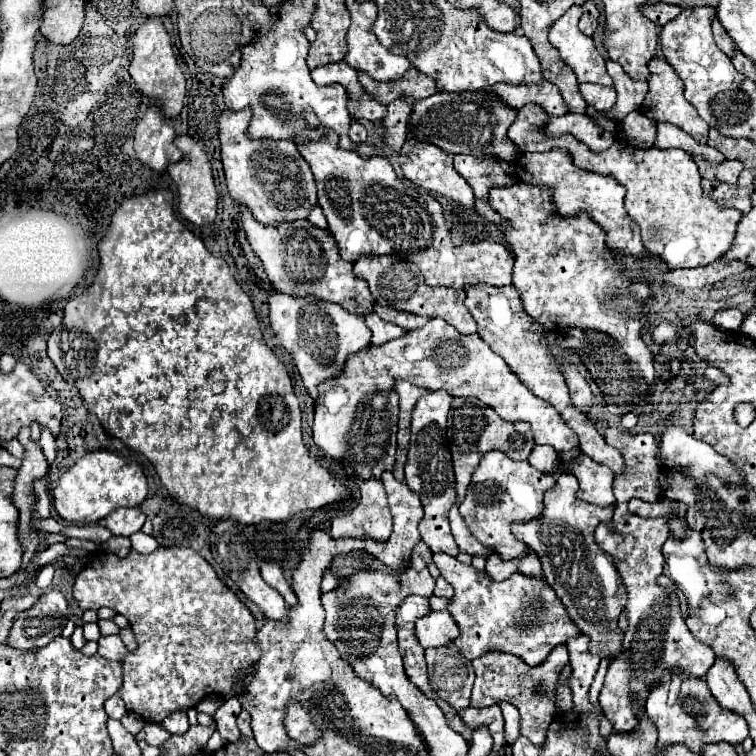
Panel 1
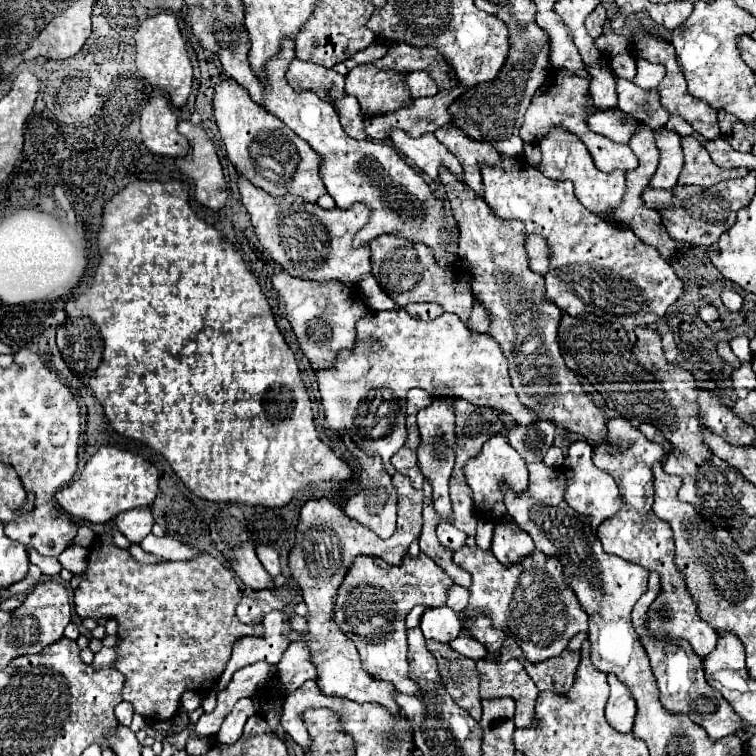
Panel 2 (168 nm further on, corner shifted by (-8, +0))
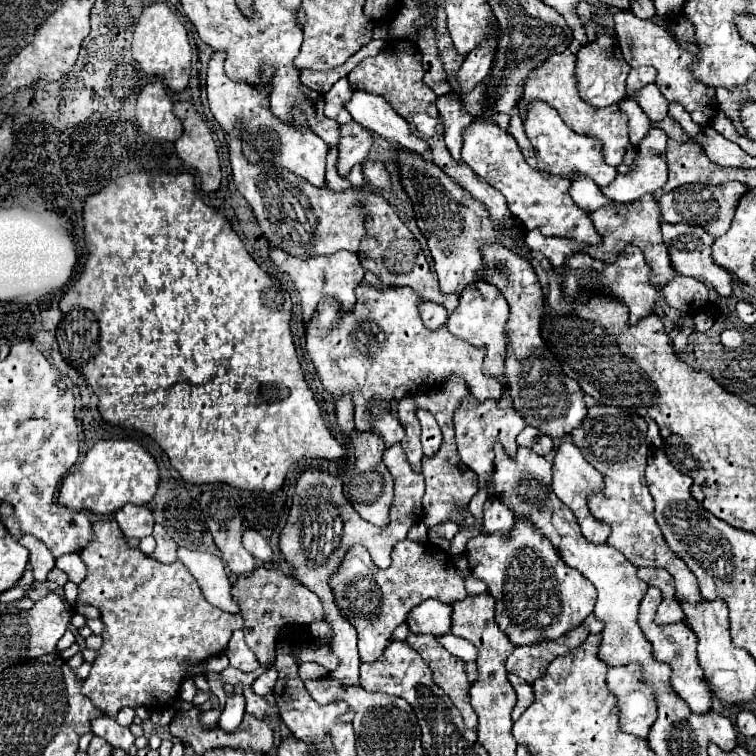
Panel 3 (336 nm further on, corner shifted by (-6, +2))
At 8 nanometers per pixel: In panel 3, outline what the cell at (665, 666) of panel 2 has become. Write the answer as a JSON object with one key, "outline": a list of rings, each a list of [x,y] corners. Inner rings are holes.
{"outline":[[[648,587],[648,593],[644,595],[644,599],[640,603],[638,623],[644,631],[644,635],[648,637],[648,641],[652,641],[654,659],[668,663],[672,667],[672,689],[690,705],[690,709],[694,713],[708,713],[712,709],[712,693],[710,693],[710,687],[706,685],[706,679],[702,677],[702,667],[698,665],[698,657],[696,657],[698,639],[696,639],[694,631],[686,625],[686,621],[678,621],[672,625],[656,625],[654,615],[656,615],[660,601],[662,601],[660,589]]]}

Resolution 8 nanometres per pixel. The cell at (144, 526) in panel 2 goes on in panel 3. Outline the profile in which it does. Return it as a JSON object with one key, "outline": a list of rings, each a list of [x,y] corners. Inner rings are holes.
{"outline":[[[124,505],[122,509],[118,509],[118,513],[114,515],[122,533],[126,537],[148,537],[152,535],[152,527],[154,527],[154,517],[150,513],[148,507],[136,507],[136,505]]]}

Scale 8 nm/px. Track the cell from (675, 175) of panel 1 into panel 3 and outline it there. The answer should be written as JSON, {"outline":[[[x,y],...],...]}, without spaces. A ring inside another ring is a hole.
{"outline":[[[566,49],[562,55],[552,55],[544,63],[540,63],[536,69],[530,71],[526,77],[526,87],[524,87],[524,97],[528,99],[540,99],[548,105],[552,105],[564,123],[572,127],[580,135],[594,137],[604,143],[604,161],[612,167],[620,165],[624,161],[624,147],[628,145],[628,133],[626,133],[626,117],[618,113],[618,105],[612,107],[590,107],[586,101],[580,99],[578,89],[576,89],[576,79],[574,79],[574,61],[576,55]]]}

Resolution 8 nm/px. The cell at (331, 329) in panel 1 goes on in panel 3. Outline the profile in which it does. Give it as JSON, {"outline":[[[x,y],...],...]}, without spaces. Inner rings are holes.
{"outline":[[[272,247],[270,249],[270,259],[274,261],[274,265],[280,271],[286,271],[290,275],[290,279],[296,283],[296,289],[300,293],[302,299],[302,313],[304,313],[304,323],[310,321],[316,305],[320,299],[324,297],[334,297],[344,311],[350,311],[356,303],[356,295],[354,289],[356,285],[364,279],[366,269],[360,263],[358,253],[350,253],[350,251],[338,251],[334,255],[322,255],[322,257],[294,257],[290,253],[286,253],[284,249]]]}

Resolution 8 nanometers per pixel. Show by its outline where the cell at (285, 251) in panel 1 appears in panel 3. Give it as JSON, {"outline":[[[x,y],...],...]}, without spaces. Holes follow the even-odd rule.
{"outline":[[[236,125],[228,133],[228,147],[234,185],[254,209],[256,219],[270,245],[282,247],[292,255],[332,255],[338,249],[358,253],[360,241],[366,233],[364,219],[360,215],[360,201],[364,199],[360,191],[346,189],[336,193],[326,185],[314,187],[288,169],[276,169],[276,165],[264,161],[250,163],[242,155],[240,125]]]}

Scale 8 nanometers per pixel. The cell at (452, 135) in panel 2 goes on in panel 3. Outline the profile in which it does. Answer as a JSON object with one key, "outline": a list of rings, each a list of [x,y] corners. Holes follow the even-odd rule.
{"outline":[[[450,93],[440,95],[438,101],[438,111],[442,115],[444,121],[444,137],[446,137],[446,145],[452,153],[452,157],[456,161],[460,161],[460,147],[462,147],[462,129],[466,125],[470,125],[470,121],[474,119],[470,113],[464,111],[464,105],[460,101],[454,101],[454,97],[450,97]]]}

